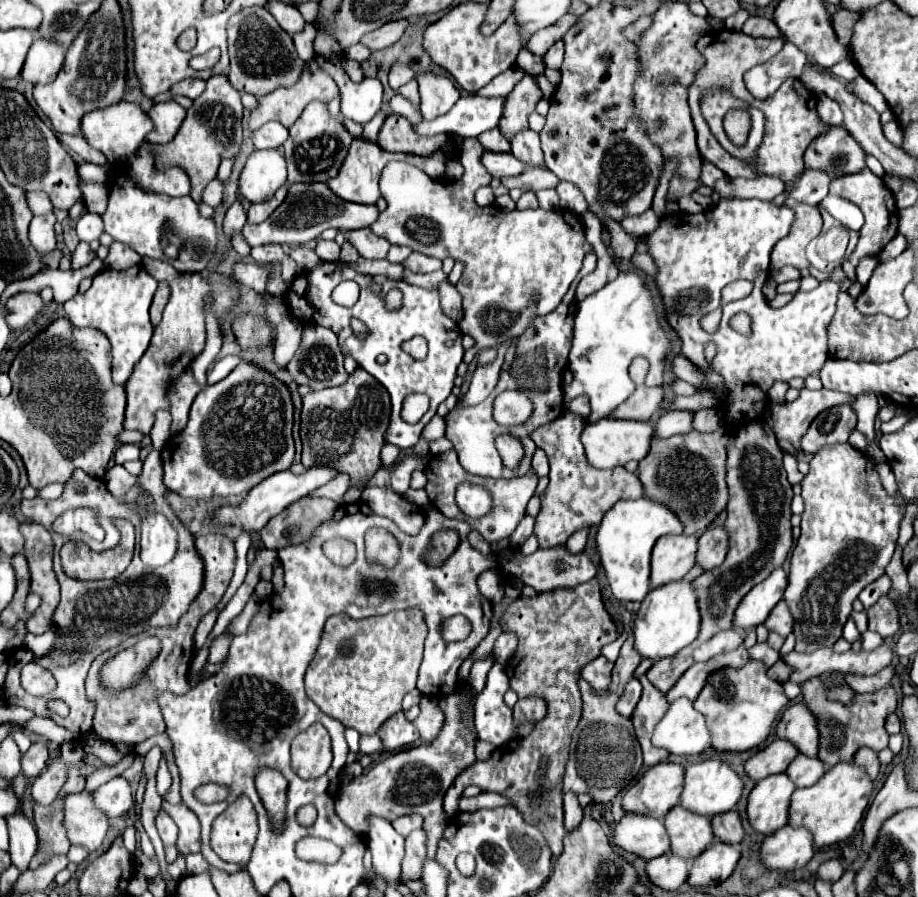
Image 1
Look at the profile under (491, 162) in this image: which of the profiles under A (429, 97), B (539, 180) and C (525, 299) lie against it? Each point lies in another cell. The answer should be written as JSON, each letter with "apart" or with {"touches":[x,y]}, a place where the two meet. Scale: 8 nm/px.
{"A":"apart","B":{"touches":[513,175]},"C":{"touches":[484,166]}}

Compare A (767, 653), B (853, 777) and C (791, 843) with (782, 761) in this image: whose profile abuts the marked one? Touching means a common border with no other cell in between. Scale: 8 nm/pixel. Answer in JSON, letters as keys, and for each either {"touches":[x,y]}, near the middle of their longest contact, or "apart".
{"A":"apart","B":"apart","C":"apart"}

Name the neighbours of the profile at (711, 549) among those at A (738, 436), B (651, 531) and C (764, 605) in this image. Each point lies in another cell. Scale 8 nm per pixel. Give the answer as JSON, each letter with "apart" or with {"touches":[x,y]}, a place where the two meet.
{"A":{"touches":[726,552]},"B":"apart","C":"apart"}

